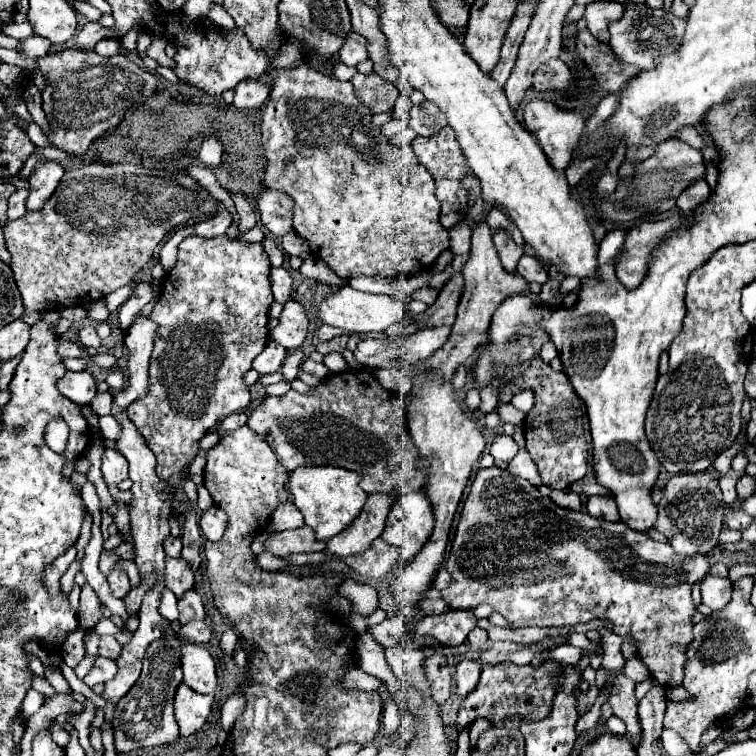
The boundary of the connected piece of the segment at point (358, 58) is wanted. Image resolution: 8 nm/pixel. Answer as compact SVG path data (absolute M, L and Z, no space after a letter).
M350 33L348 41L340 49L340 61L354 67L354 65L358 65L358 63L362 63L366 59L368 59L368 49L366 49L364 37L358 35L358 33Z

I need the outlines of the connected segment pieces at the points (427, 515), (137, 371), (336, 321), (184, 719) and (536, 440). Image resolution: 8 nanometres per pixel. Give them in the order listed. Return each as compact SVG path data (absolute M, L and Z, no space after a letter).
M420 487L418 491L406 493L392 503L382 539L386 543L402 549L402 561L410 561L428 543L428 537L432 535L432 529L434 529L434 507L432 507L432 501L426 497L426 489Z
M140 315L138 321L128 329L124 339L128 347L128 385L124 391L114 395L114 403L126 411L126 407L146 395L148 387L148 361L152 357L154 339L158 333L158 325L150 315Z
M344 283L338 287L330 287L330 293L322 299L318 307L318 317L332 327L340 327L348 333L372 333L372 331L384 331L392 323L398 323L404 315L404 305L398 299L392 299L388 295L370 295L354 289L352 285Z
M182 683L176 689L174 697L174 715L180 725L180 735L186 737L200 731L212 713L212 705L214 705L214 695L194 693Z
M540 357L532 359L528 369L506 383L506 389L502 393L504 401L508 401L516 391L520 389L532 389L536 395L534 407L538 409L534 425L534 407L524 419L524 437L526 437L526 449L532 455L538 473L542 477L542 483L552 489L566 489L568 485L582 481L582 477L588 471L588 447L584 439L584 405L580 397L574 393L566 373L556 373L548 363L544 363Z

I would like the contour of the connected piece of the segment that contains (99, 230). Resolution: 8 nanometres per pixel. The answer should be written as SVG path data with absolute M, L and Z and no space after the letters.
M90 163L66 171L54 195L40 211L28 211L24 217L8 221L4 229L6 247L12 253L10 267L24 301L24 313L30 315L34 311L90 305L100 297L130 285L134 275L152 261L158 243L168 233L190 221L212 219L218 213L218 205L220 201L184 171L132 163Z

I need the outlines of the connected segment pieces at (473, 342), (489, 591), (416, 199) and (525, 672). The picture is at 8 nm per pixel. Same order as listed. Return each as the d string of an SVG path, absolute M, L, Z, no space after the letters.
M466 167L466 173L462 175L460 179L462 187L468 191L468 213L466 213L466 219L472 223L472 249L470 249L470 259L466 261L462 273L464 273L464 291L462 291L462 297L460 297L460 305L458 305L458 317L456 317L456 323L452 325L452 333L448 337L448 341L436 351L432 353L426 361L410 367L410 365L404 365L404 363L396 363L398 369L403 372L406 378L405 381L408 384L400 384L397 389L397 394L403 398L409 398L408 393L412 389L412 381L414 381L414 375L416 371L422 371L422 369L438 369L446 379L452 379L456 367L460 363L464 363L476 347L484 345L486 339L488 339L488 325L490 325L490 319L492 319L492 313L496 311L496 307L510 295L518 295L518 293L526 293L528 291L528 285L526 281L520 277L520 275L510 275L504 271L504 267L500 265L500 259L498 259L498 253L494 249L494 243L492 243L492 231L488 227L488 223L484 221L484 199L482 199L482 189L480 189L480 181L478 177Z
M490 467L478 469L470 485L446 563L452 581L442 591L442 599L452 609L490 603L516 627L564 627L588 623L594 617L608 619L614 625L614 633L628 633L640 641L638 653L644 665L662 685L672 687L682 683L684 653L688 641L692 641L690 617L696 607L690 589L708 575L710 565L706 555L680 557L672 545L652 541L646 533L634 531L622 521L602 521L584 511L558 507L526 479L500 467Z
M302 63L300 67L294 67L294 69L272 67L268 73L272 77L272 91L270 91L270 99L268 99L264 117L262 117L262 145L266 149L266 161L268 161L264 185L270 189L276 189L276 191L284 191L286 195L290 195L294 199L294 231L308 241L312 255L322 259L342 279L354 279L354 277L362 277L362 275L384 275L384 277L392 277L392 279L408 279L412 275L428 271L430 265L436 261L436 257L448 249L448 231L438 221L440 203L434 195L432 175L420 163L416 163L412 159L412 155L410 155L410 159L398 159L400 153L412 153L412 151L410 149L406 149L406 151L394 149L390 145L390 141L386 137L382 137L380 127L370 125L372 113L368 111L366 105L362 105L356 99L352 83L338 81L332 75L324 75L316 69L312 69L308 63Z
M546 659L542 665L518 665L512 662L504 662L502 665L485 665L482 667L480 683L476 689L462 701L456 727L464 729L478 717L484 717L492 721L496 727L520 727L520 721L540 721L548 717L552 709L552 699L556 693L556 683L550 685L550 679L554 677L554 659Z

